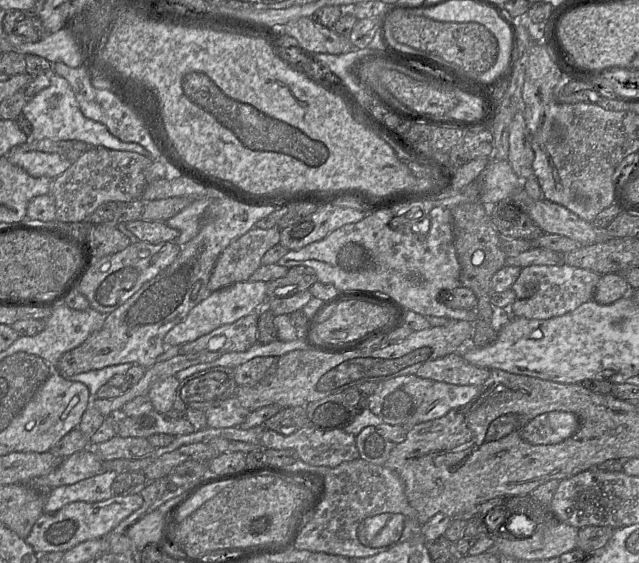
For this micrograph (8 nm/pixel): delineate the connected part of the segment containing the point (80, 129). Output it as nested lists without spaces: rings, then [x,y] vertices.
[[[53,71],[51,72],[50,85],[26,103],[22,115],[32,125],[32,132],[28,136],[29,140],[78,140],[112,150],[135,152],[151,159],[150,153],[140,144],[124,142],[112,135],[104,124],[85,117],[69,82]]]

